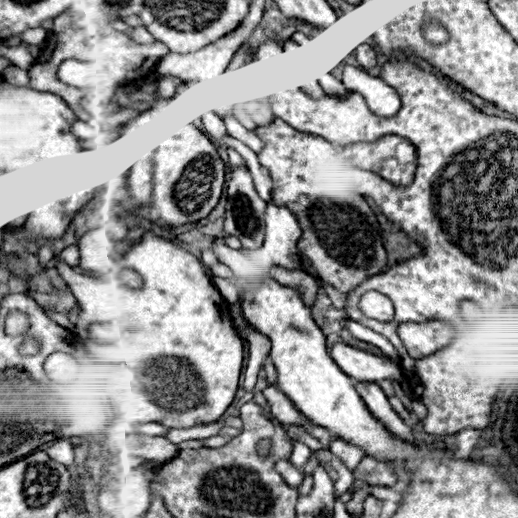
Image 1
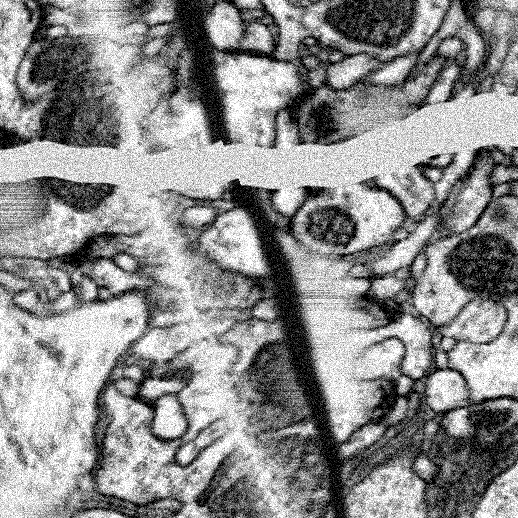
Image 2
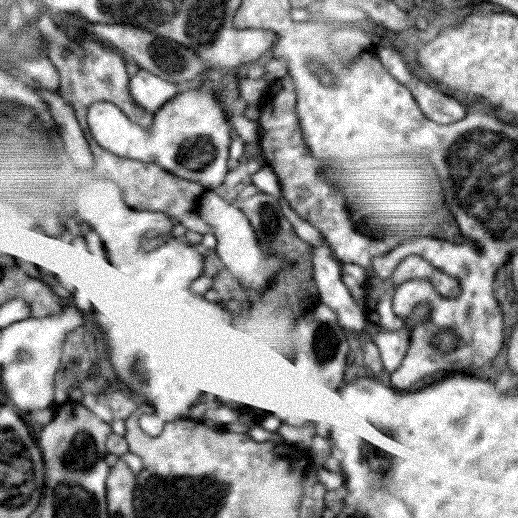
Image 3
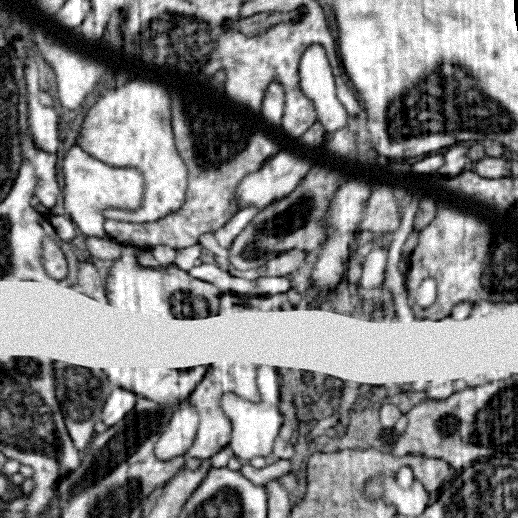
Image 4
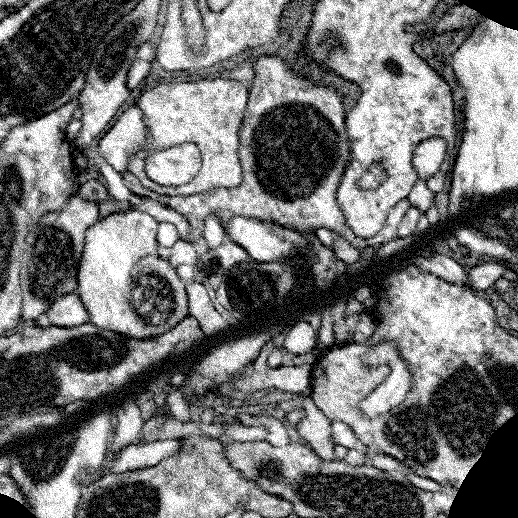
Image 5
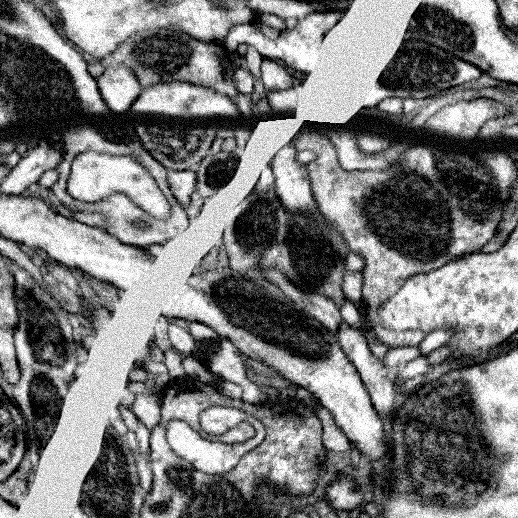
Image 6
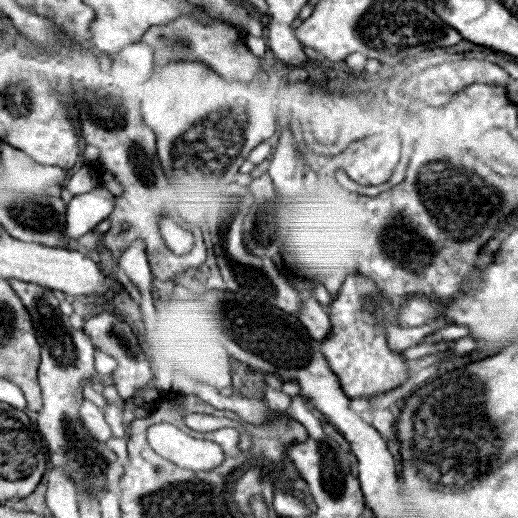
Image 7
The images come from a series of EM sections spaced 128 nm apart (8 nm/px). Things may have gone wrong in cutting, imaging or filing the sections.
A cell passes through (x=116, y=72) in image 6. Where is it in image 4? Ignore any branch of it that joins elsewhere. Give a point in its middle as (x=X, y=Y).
(x=117, y=407)

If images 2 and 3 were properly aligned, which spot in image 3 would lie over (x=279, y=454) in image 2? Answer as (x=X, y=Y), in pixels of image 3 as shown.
(x=456, y=175)

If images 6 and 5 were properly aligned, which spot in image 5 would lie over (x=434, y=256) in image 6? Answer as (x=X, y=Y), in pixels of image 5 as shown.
(x=342, y=146)

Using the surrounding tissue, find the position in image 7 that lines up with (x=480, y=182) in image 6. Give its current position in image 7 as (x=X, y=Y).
(x=462, y=192)

